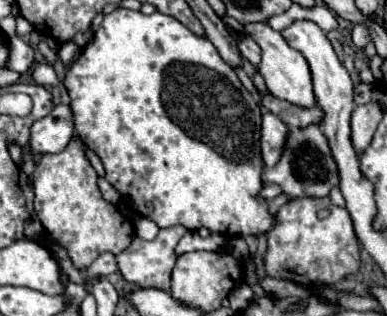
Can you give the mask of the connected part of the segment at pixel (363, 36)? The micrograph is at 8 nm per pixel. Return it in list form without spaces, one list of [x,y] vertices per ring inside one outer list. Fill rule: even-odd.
[[[355,25],[355,27],[353,27],[353,43],[355,43],[357,47],[365,47],[369,41],[371,41],[369,29],[367,29],[365,25]]]

